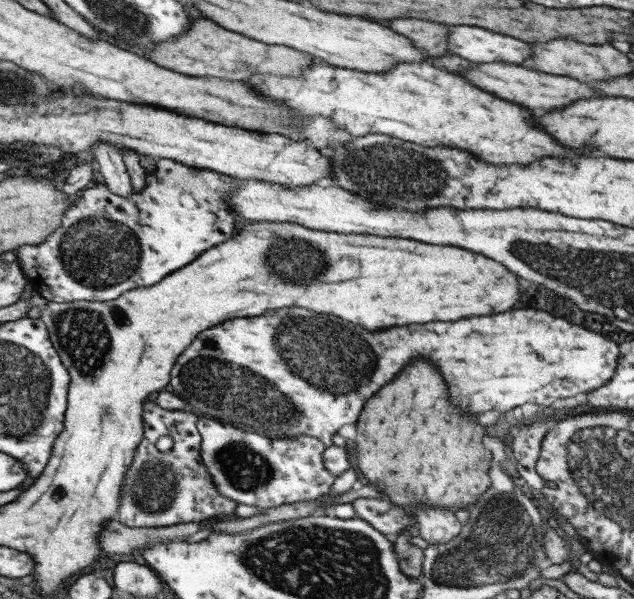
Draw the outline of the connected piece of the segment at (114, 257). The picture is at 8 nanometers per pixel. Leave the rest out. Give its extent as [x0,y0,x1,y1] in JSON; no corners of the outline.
[16,159,242,301]

